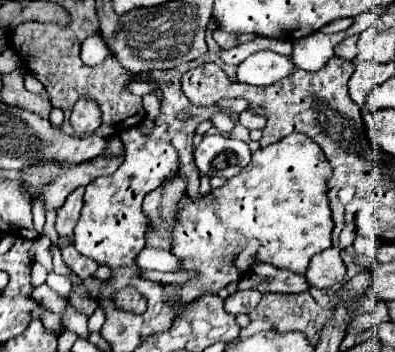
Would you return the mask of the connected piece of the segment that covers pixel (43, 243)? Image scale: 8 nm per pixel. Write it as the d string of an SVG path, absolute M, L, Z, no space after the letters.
M39 236L39 238L33 242L29 254L31 254L31 258L33 258L35 262L41 262L50 273L53 271L53 264L51 264L51 254L49 254L49 244L51 244L51 240L49 240L47 236Z

